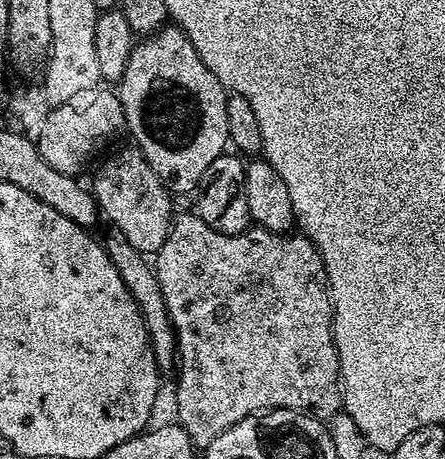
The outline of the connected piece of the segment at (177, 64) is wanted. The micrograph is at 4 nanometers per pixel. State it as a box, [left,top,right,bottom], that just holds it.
[119,24,230,195]

